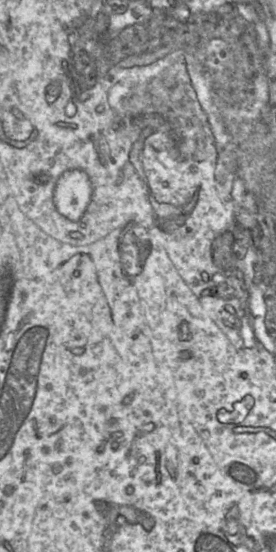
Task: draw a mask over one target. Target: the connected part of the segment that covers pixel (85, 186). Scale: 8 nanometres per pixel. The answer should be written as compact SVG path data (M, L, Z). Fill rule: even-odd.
M82 169L65 171L54 189L54 202L60 214L68 219L80 220L93 196L89 175Z

